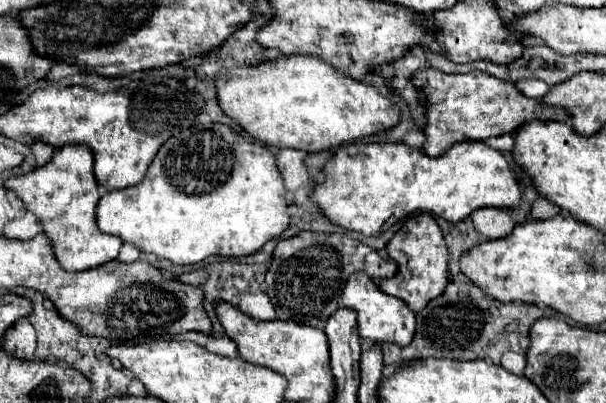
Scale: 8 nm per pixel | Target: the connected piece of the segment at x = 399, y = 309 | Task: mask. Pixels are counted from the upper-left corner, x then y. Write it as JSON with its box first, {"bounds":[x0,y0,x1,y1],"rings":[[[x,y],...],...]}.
{"bounds":[342,271,416,345],"rings":[[[358,271],[350,275],[346,289],[342,293],[342,307],[356,311],[358,315],[358,335],[372,341],[390,341],[394,345],[408,345],[414,337],[416,329],[416,313],[398,297],[386,295],[378,289],[374,279],[366,277],[366,273]]]}

